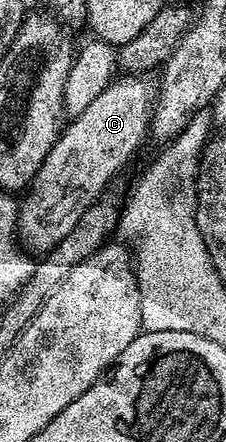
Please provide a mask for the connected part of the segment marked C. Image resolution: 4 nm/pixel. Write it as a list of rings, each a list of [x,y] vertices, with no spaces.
[[[122,76],[113,80],[104,89],[102,96],[98,96],[92,103],[86,104],[86,112],[75,115],[61,129],[59,138],[52,145],[46,160],[42,162],[42,168],[32,178],[32,185],[23,195],[24,202],[22,198],[18,206],[18,238],[29,251],[53,250],[63,238],[70,236],[74,224],[78,224],[78,220],[82,220],[82,212],[86,212],[86,208],[90,208],[97,202],[103,195],[100,193],[111,184],[112,177],[139,152],[144,137],[147,139],[150,134],[154,105],[154,86],[146,79],[147,77],[144,76]]]

